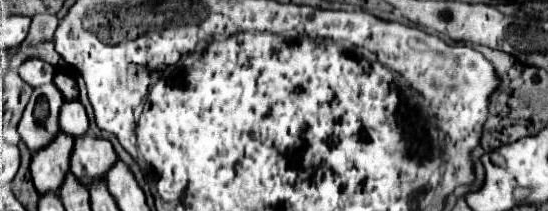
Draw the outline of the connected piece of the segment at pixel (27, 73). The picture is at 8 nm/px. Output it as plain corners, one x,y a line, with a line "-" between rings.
29,58
19,66
19,76
29,84
29,86
41,86
41,84
49,84
53,82
55,76
55,68
51,64
47,64
45,60
39,58

